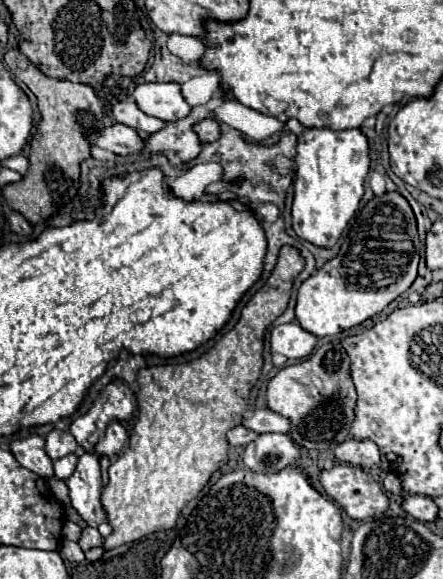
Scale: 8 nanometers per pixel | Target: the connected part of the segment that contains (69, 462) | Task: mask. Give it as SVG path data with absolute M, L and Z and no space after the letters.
M75 453L57 459L55 461L55 477L59 481L67 481L71 477L71 473L75 471L75 465L77 465L77 455Z

